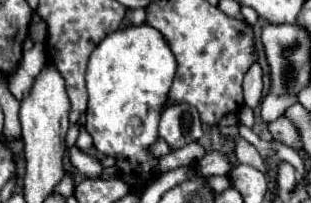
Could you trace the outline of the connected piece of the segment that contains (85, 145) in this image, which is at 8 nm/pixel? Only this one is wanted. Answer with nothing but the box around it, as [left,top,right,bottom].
[75,123,93,151]

